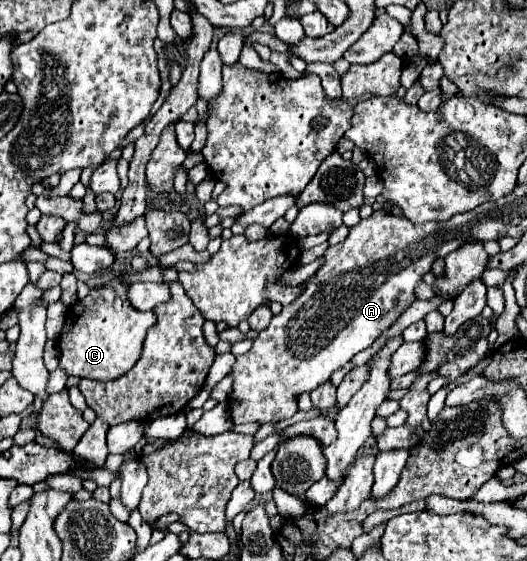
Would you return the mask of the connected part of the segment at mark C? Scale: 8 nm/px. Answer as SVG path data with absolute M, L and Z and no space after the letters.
M112 281L108 287L102 289L92 289L86 299L80 299L76 305L72 305L66 311L66 323L58 339L58 349L60 349L60 367L66 371L66 375L76 375L76 377L88 377L96 381L110 381L122 377L136 361L138 355L142 353L142 343L146 337L146 331L154 325L154 313L146 311L134 311L126 299L126 287L122 281Z

